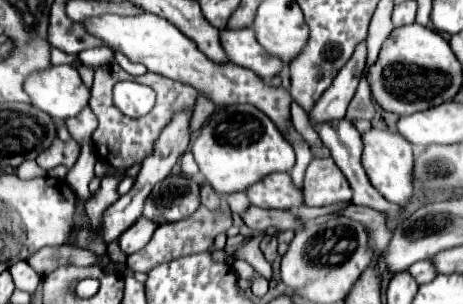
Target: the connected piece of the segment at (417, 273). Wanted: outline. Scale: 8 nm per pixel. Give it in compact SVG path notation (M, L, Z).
M422 260L422 262L418 262L416 266L410 266L408 270L410 270L410 274L414 274L416 282L420 282L420 284L432 282L432 278L438 274L436 268L434 268L434 264L428 262L428 260Z

